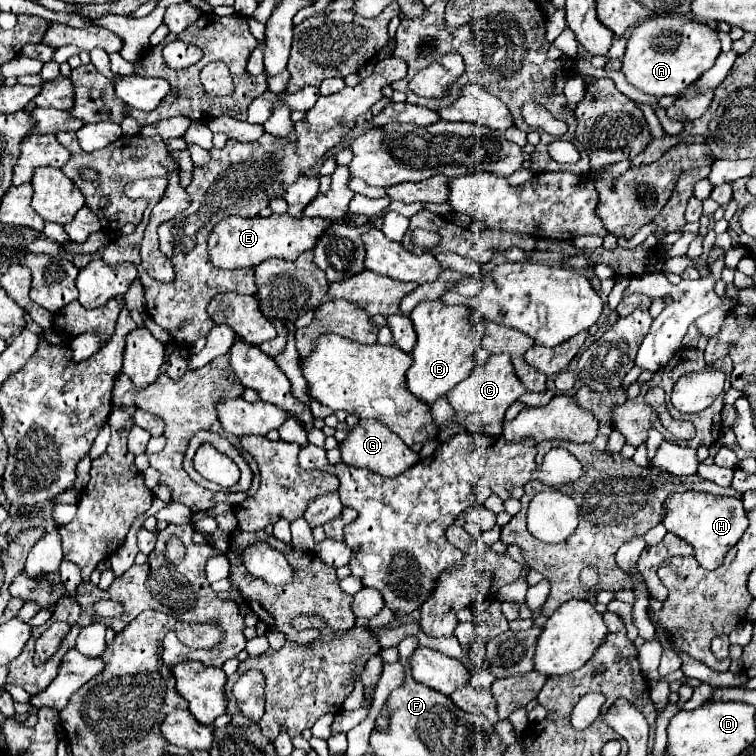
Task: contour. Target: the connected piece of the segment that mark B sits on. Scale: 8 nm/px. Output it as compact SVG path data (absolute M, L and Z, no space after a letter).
M440 298L424 300L410 312L418 342L412 352L414 364L406 372L406 382L408 390L422 402L434 404L434 400L446 396L448 390L470 374L474 366L474 352L484 336L484 326L474 322L472 314L476 314L472 306L446 306Z

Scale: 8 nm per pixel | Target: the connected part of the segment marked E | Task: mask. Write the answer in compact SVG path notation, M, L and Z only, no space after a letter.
M272 214L270 218L236 218L236 216L228 216L224 218L220 224L214 226L214 230L210 232L208 238L208 254L214 266L218 268L238 268L238 264L260 264L268 258L284 258L284 260L296 260L302 252L312 250L320 238L320 234L324 234L324 230L328 230L328 226L332 226L334 222L340 220L332 220L332 218L292 218L288 214Z

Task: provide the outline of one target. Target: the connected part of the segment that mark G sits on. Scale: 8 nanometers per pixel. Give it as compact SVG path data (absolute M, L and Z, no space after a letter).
M360 420L360 424L348 434L348 438L340 444L342 460L356 468L368 468L384 478L396 478L400 472L408 470L408 466L414 466L420 458L416 452L412 452L396 434L388 430L378 420Z

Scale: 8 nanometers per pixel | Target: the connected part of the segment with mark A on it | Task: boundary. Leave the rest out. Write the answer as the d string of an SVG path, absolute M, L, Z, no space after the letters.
M650 18L638 24L622 58L626 80L650 96L674 96L694 84L708 68L714 66L720 54L720 40L714 28L692 18Z

